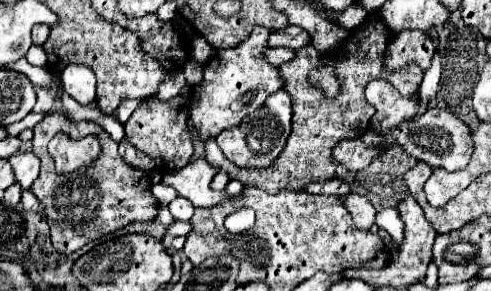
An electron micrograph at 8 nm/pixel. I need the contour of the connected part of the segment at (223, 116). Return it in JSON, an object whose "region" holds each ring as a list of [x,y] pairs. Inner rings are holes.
{"region":[[[256,27],[246,41],[232,49],[216,51],[216,55],[204,65],[204,79],[200,85],[192,87],[190,95],[190,121],[202,141],[216,137],[230,127],[238,127],[238,123],[250,115],[250,111],[258,111],[268,95],[280,89],[282,81],[278,69],[262,59],[266,39],[268,29]]]}

